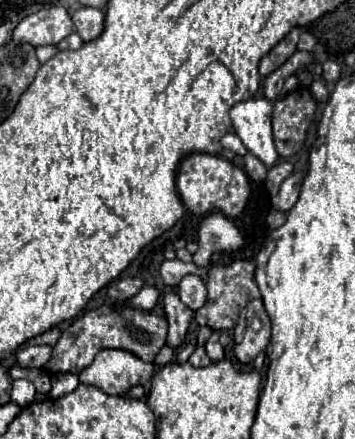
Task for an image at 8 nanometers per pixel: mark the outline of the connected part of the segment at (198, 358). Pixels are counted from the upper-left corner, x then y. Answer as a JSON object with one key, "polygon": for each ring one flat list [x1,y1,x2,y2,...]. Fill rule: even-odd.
{"polygon":[[196,347,196,351,190,355,190,363,194,367,206,367,206,365,210,365,210,359,206,355,206,349,204,347]]}

